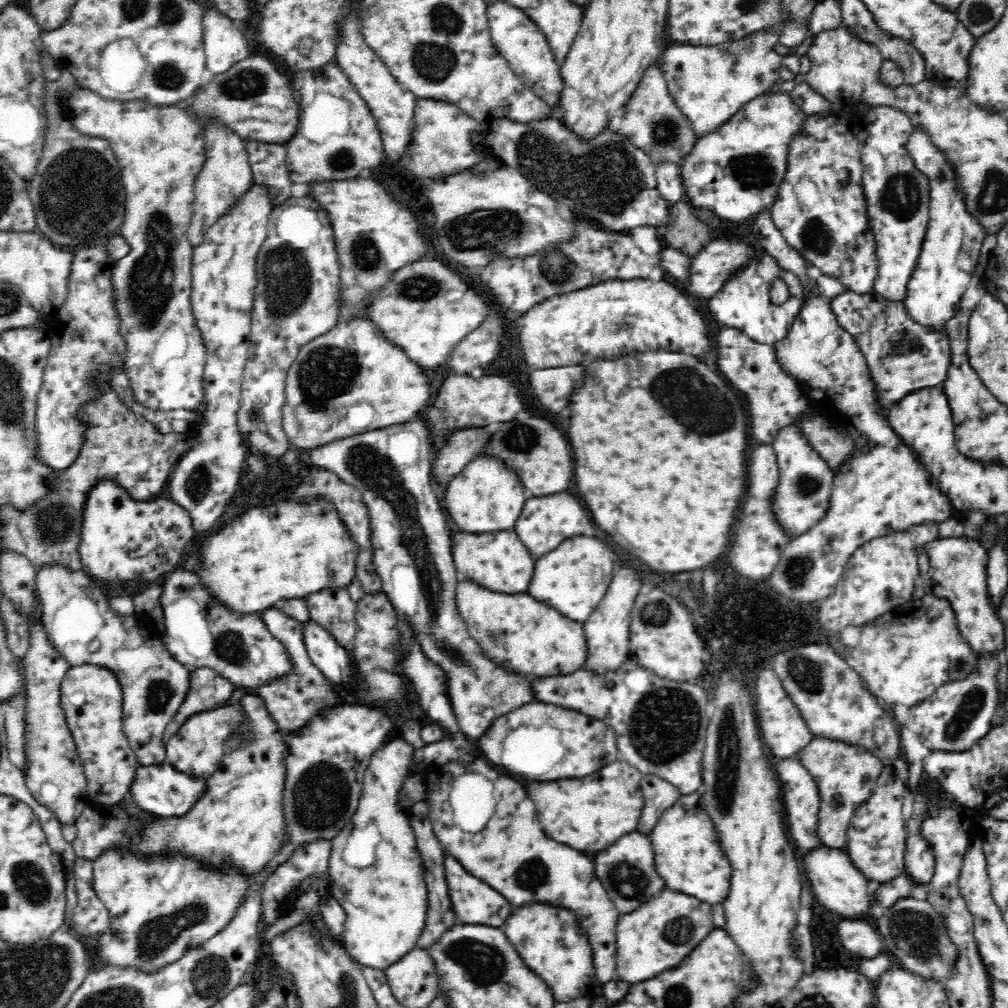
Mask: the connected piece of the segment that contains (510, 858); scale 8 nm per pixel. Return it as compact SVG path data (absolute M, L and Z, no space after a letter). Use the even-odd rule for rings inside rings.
M478 760L476 766L471 769L492 780L496 786L494 794L502 798L498 798L498 808L486 826L476 833L463 832L456 823L452 824L453 819L448 818L448 808L430 808L430 818L427 819L432 820L432 829L438 837L444 855L452 856L470 874L478 876L480 880L486 880L486 884L490 884L492 888L498 888L498 892L502 892L513 906L543 902L574 911L578 915L580 925L590 935L595 970L600 983L615 980L616 922L620 918L620 912L614 908L608 892L598 880L594 872L594 862L588 856L582 856L582 852L566 844L560 844L544 834L538 820L536 802L528 796L526 786L500 774L484 760ZM538 856L546 856L548 864L552 866L552 872L548 870L548 876L538 874L540 872L540 866L536 866Z

